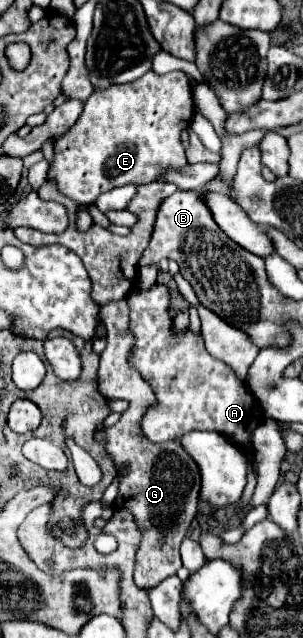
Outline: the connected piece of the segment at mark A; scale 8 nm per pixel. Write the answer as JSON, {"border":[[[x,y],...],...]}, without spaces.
{"border":[[[154,284],[148,290],[138,290],[130,296],[128,306],[130,332],[134,336],[130,366],[140,372],[156,396],[156,404],[144,410],[142,434],[152,444],[164,444],[190,430],[210,430],[228,436],[250,456],[254,452],[252,434],[262,422],[262,410],[236,372],[208,354],[202,332],[192,332],[190,328],[184,332],[174,330],[168,288]]]}

